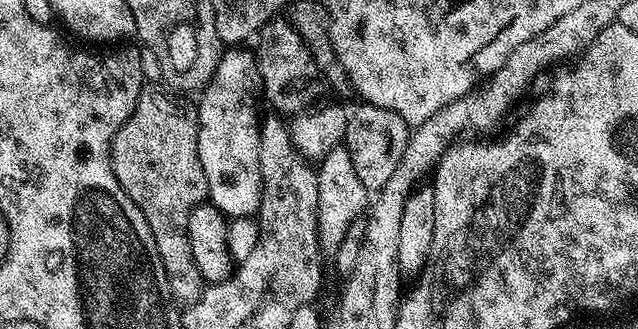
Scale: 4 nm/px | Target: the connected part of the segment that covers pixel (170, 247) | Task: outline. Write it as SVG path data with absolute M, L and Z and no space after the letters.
M145 87L141 92L134 110L128 121L118 130L112 139L112 169L126 194L142 210L150 230L154 234L154 242L160 251L162 266L166 270L168 290L173 297L181 300L181 305L187 306L200 299L200 293L206 287L206 281L200 277L200 270L194 260L188 241L188 219L199 204L209 199L206 174L198 158L197 123L191 115L188 116L164 92L155 92L155 87Z

